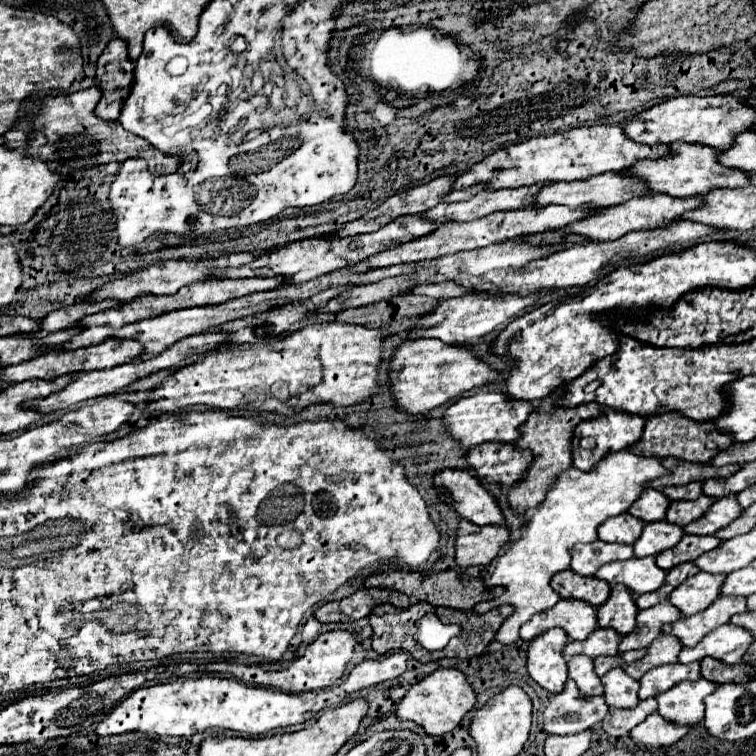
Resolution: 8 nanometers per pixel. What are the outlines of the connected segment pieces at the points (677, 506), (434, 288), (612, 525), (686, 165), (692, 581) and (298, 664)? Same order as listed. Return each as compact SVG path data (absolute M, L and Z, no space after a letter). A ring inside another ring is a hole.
M701 495L695 501L673 501L667 509L667 521L675 523L675 525L689 525L697 519L701 519L701 515L715 503L715 497L707 497Z
M445 281L445 283L439 283L439 285L421 285L421 287L415 287L413 293L449 299L449 297L461 297L461 295L469 293L469 289L465 289L465 287L461 287L461 285L453 283L453 281Z
M625 513L625 515L617 515L617 517L611 517L607 519L599 529L599 539L601 541L607 541L607 543L629 543L633 545L641 531L643 531L643 525L637 517Z
M671 143L669 157L657 161L637 161L627 173L637 175L649 183L649 187L657 193L667 193L673 197L693 197L693 195L707 195L711 189L719 187L745 187L749 185L749 175L741 169L731 169L717 163L721 151L703 145L689 145L689 143Z
M697 573L683 581L669 597L673 605L677 605L683 615L695 615L705 611L721 593L721 585L725 581L725 573Z
M335 629L335 631L327 631L323 635L319 635L307 649L305 649L305 655L301 659L295 659L291 663L291 667L283 669L283 671L263 671L259 667L245 667L245 673L239 677L237 673L237 679L241 679L243 683L247 685L261 685L261 687L273 687L273 689L279 689L279 691L289 691L289 693L301 693L301 691L317 691L317 689L325 689L325 687L331 687L343 673L345 673L345 665L351 661L351 655L353 655L353 647L355 647L355 635L349 633L349 631L343 631L343 629Z

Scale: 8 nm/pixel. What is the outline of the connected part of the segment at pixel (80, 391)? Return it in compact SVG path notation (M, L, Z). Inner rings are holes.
M125 363L117 365L117 369L103 369L103 371L93 371L93 373L83 373L79 379L71 381L61 393L53 393L45 399L33 399L27 401L25 407L39 409L43 413L65 409L67 405L73 405L83 399L99 397L99 395L111 395L127 387L139 379L135 375L135 363Z

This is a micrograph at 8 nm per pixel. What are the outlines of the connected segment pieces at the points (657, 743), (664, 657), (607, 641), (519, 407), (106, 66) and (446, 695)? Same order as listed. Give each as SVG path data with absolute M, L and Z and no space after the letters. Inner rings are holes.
M653 713L631 731L631 737L639 747L659 749L673 745L687 733L689 729L685 729L685 725L669 725L669 721L665 721L659 713Z
M659 635L647 649L647 655L635 663L631 663L625 671L635 677L641 679L649 669L665 665L665 663L677 663L677 657L681 653L683 645L677 637L673 635Z
M595 629L591 633L591 637L587 637L585 641L569 641L563 649L565 657L573 657L573 655L587 655L591 659L599 657L599 655L617 655L617 647L621 643L621 635L613 629Z
M475 393L471 397L461 397L457 403L453 403L445 411L443 423L451 431L453 439L457 439L465 447L475 447L475 445L481 445L487 441L513 443L521 435L519 425L525 423L529 413L531 413L529 401L509 399L503 393Z
M111 39L97 61L97 87L101 89L101 101L97 103L97 117L115 121L119 117L125 95L129 93L133 77L133 63L127 57L127 43Z
M439 667L431 675L423 677L419 683L415 683L407 691L407 695L401 699L401 703L397 707L397 715L401 719L415 721L429 735L445 735L445 733L453 731L461 723L465 713L473 709L475 701L477 701L477 695L475 695L473 687L467 683L465 675L459 669Z

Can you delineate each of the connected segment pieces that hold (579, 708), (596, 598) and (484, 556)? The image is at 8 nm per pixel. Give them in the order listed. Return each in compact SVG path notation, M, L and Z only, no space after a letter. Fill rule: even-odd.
M569 679L565 689L553 695L543 711L545 731L555 735L581 733L597 725L607 709L603 697L583 697L577 685L573 685L573 679Z
M571 569L555 573L551 579L551 587L561 595L561 597L569 597L569 599L581 599L593 607L603 605L609 595L611 595L611 587L609 583L597 579L597 577L583 577L573 573Z
M461 521L457 529L455 561L459 567L489 565L509 543L509 529L499 525L475 525Z

